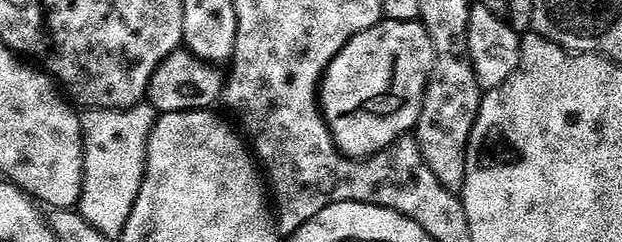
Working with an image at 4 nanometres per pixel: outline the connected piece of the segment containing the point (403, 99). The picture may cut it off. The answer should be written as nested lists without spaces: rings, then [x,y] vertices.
[[[383,18],[343,44],[319,83],[321,114],[337,150],[348,159],[369,159],[416,128],[433,72],[433,42],[425,24]]]

